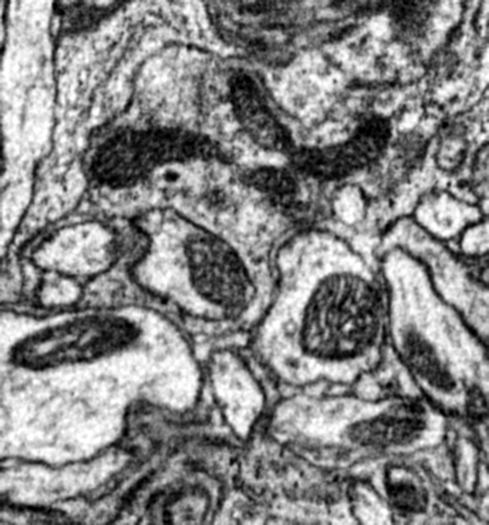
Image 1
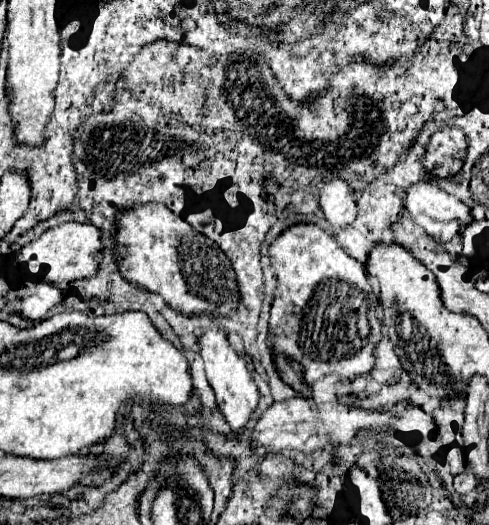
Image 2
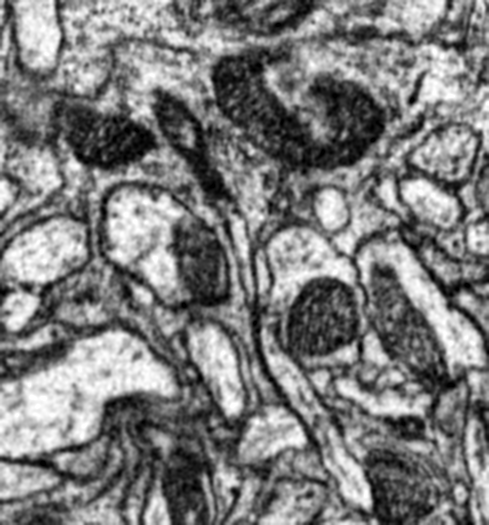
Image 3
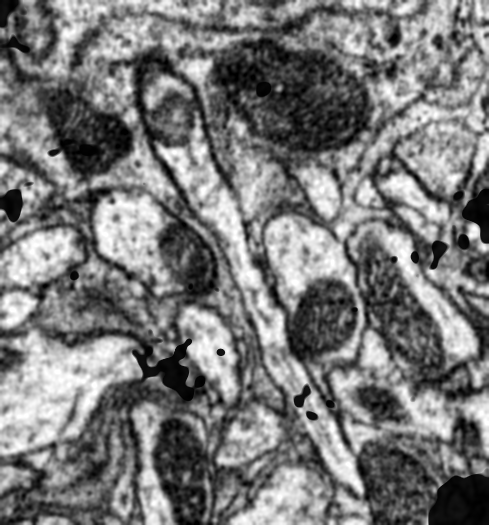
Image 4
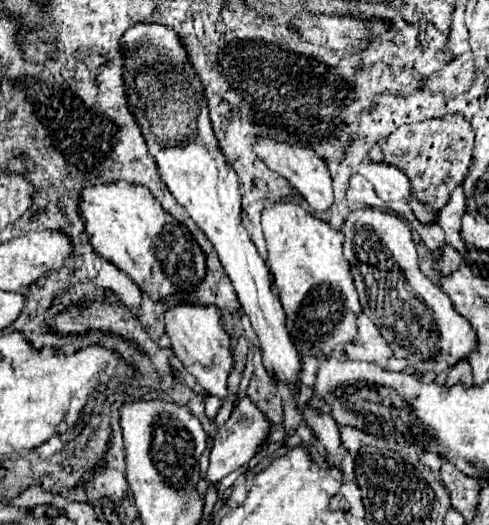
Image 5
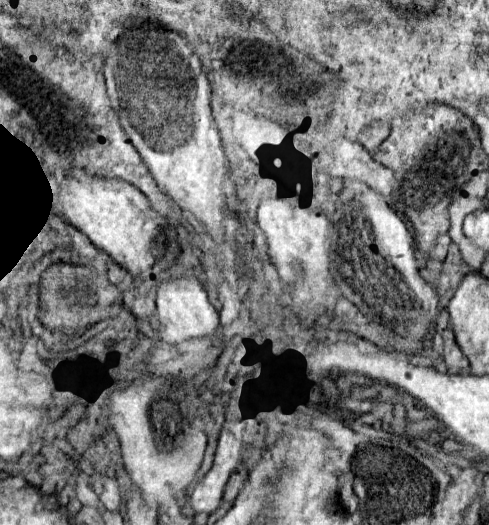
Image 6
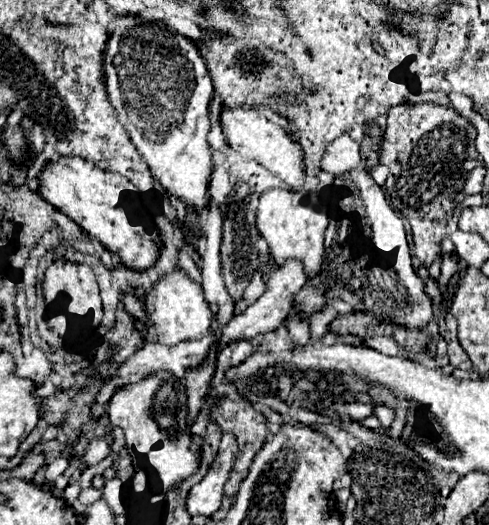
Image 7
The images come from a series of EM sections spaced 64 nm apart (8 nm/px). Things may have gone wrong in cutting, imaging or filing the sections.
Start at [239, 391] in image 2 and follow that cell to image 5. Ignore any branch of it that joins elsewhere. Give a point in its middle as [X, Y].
[199, 340]

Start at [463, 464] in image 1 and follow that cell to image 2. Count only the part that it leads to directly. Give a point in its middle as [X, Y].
[465, 483]

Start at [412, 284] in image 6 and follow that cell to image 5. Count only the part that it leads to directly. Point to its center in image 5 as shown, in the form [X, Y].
[417, 318]

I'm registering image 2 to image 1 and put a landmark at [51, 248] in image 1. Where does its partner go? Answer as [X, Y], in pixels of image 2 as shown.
[50, 246]

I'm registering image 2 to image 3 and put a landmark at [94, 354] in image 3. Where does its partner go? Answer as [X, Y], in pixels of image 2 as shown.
[100, 347]

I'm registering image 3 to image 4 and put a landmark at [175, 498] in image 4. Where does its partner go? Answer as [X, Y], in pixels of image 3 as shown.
[175, 507]

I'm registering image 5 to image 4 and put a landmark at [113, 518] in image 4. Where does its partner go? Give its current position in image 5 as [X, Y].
[112, 517]

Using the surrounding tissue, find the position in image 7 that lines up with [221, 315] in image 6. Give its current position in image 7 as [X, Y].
[217, 319]

